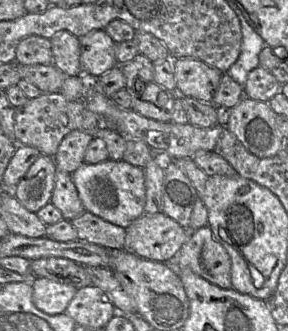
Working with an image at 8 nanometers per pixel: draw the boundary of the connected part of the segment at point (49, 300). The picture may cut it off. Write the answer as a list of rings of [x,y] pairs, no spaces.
[[[35,277],[31,284],[34,305],[49,315],[64,313],[77,292],[77,289],[72,285],[45,277]]]

